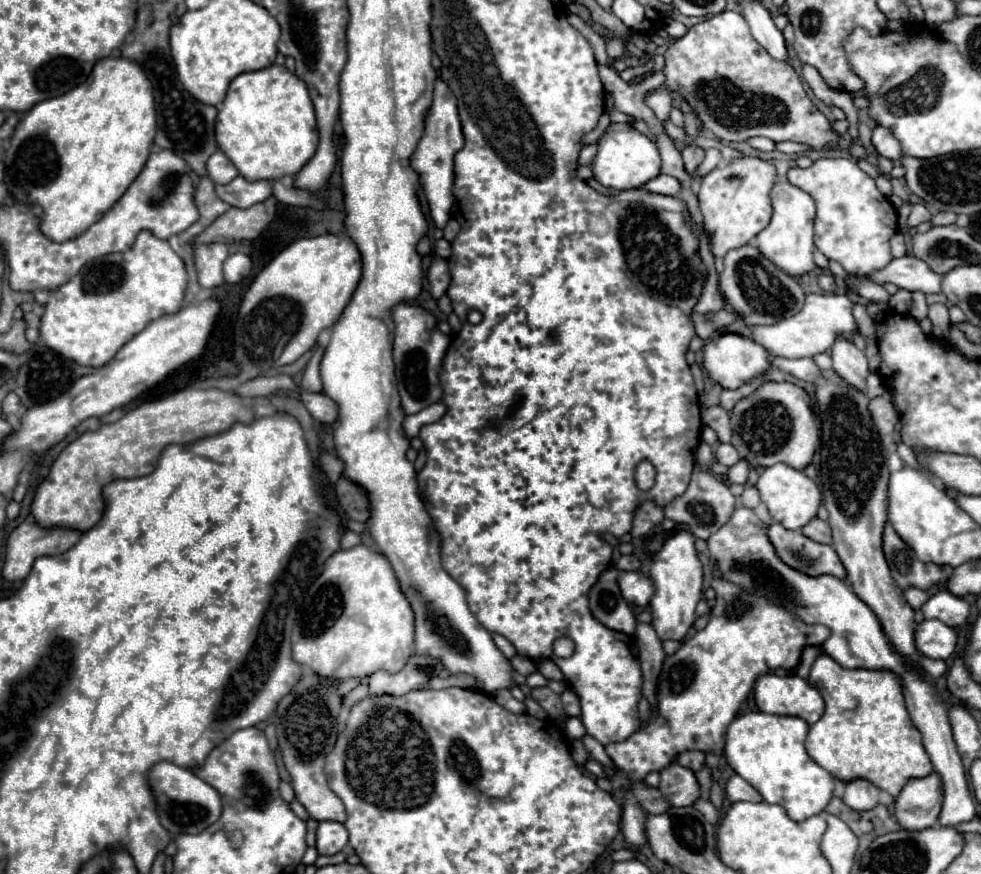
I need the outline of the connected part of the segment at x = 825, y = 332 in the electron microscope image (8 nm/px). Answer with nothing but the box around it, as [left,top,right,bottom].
[752,294,858,358]

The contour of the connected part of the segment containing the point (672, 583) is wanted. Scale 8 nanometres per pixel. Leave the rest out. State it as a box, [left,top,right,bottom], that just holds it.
[650,530,702,640]

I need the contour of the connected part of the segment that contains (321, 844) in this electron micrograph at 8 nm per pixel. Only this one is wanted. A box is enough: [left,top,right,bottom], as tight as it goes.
[316,822,348,856]

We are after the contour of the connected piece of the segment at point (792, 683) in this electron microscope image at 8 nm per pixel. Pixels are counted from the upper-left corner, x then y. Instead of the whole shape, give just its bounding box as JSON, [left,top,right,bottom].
[754,674,824,724]

